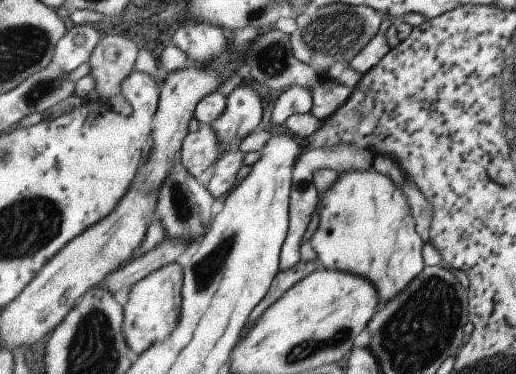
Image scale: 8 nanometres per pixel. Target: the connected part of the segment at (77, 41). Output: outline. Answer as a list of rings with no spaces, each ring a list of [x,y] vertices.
[[[77,25],[59,41],[53,63],[58,64],[61,70],[74,71],[92,57],[100,40],[100,33],[92,25]]]

